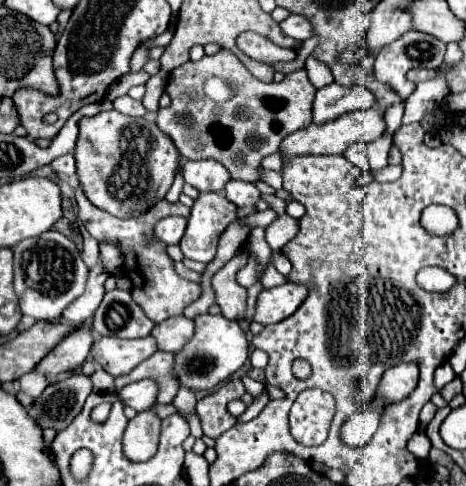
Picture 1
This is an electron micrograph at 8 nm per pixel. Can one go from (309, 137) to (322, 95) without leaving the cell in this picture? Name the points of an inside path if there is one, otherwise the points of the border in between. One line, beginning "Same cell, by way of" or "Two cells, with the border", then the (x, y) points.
Two cells, with the border (313, 123), (324, 124), (324, 122), (339, 118), (342, 114), (368, 109), (375, 105)

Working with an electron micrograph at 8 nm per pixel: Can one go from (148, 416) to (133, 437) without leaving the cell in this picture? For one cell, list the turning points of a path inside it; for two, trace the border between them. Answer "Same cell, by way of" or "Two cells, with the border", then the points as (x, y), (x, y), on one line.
Same cell, by way of (142, 426)

